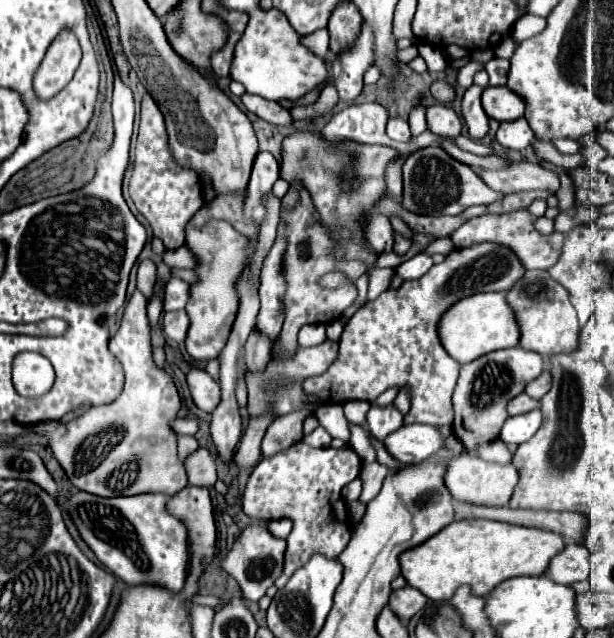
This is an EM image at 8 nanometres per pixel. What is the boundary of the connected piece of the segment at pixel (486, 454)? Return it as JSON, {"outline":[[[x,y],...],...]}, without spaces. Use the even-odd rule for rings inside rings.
{"outline":[[[495,439],[493,443],[485,443],[477,449],[477,455],[485,461],[497,461],[497,463],[511,463],[511,453],[505,447],[505,443],[501,443],[501,439]]]}

